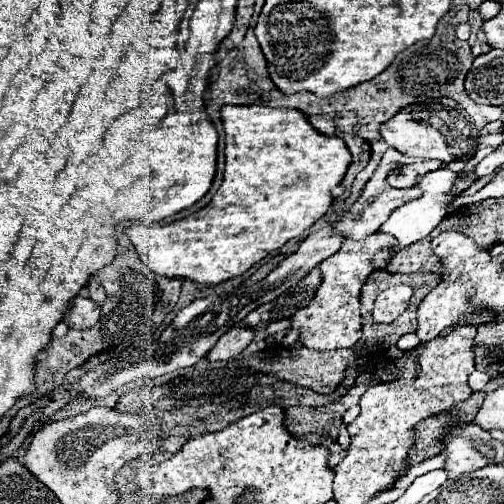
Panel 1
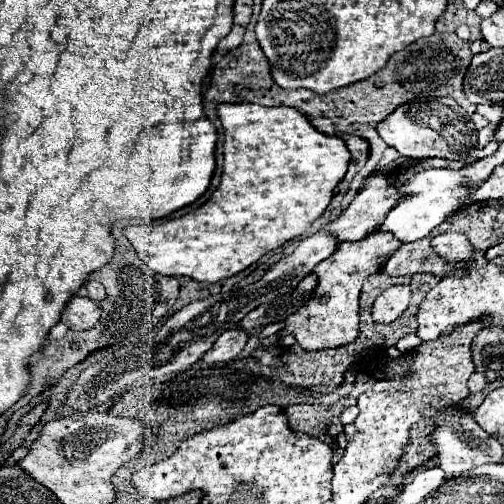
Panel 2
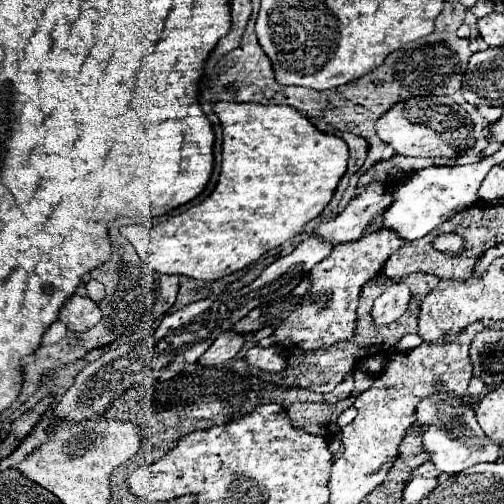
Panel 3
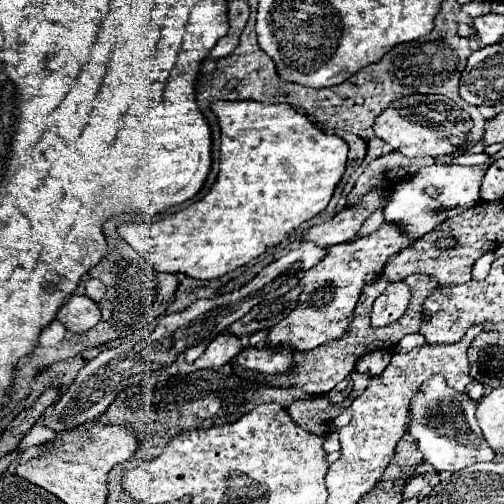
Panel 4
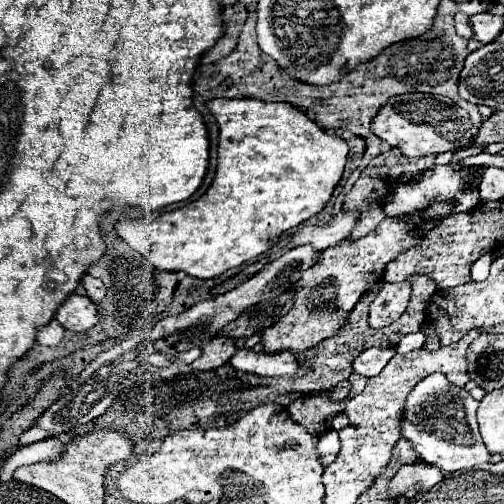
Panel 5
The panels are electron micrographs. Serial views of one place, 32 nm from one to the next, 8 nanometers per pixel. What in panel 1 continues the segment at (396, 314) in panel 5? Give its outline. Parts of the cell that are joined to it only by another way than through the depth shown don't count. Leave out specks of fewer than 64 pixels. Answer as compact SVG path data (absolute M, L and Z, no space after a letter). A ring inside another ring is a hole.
M398 284L380 292L380 296L374 302L372 318L382 324L394 322L408 308L410 296L412 296L412 288L406 284Z

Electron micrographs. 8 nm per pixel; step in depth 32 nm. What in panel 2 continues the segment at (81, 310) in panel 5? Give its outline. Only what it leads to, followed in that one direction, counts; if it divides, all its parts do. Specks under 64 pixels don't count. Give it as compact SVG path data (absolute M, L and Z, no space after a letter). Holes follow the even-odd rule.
M74 296L64 312L62 312L62 322L70 328L70 330L90 330L98 320L100 320L100 306L90 300L90 298L82 298L82 296Z

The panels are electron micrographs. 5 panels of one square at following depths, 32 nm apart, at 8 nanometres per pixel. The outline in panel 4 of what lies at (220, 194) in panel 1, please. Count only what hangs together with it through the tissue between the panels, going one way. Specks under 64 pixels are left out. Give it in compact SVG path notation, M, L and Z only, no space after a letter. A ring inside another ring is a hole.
M218 100L210 108L216 114L222 132L220 172L210 192L202 200L174 214L166 214L154 224L126 222L118 226L118 234L148 264L152 264L152 268L172 274L182 272L200 280L220 278L226 272L252 262L268 248L286 240L296 228L300 228L300 224L320 214L328 206L348 160L348 144L342 138L322 132L306 114L298 112L290 104Z

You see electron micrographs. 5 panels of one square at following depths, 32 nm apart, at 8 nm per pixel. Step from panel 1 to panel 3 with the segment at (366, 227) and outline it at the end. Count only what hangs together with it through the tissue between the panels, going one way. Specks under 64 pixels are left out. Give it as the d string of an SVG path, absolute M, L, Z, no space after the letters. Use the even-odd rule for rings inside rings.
M370 184L368 190L362 192L358 198L350 200L346 210L340 212L334 220L318 224L312 236L320 236L328 244L352 242L362 236L368 222L376 214L382 214L390 202L392 190L388 190L384 184Z

